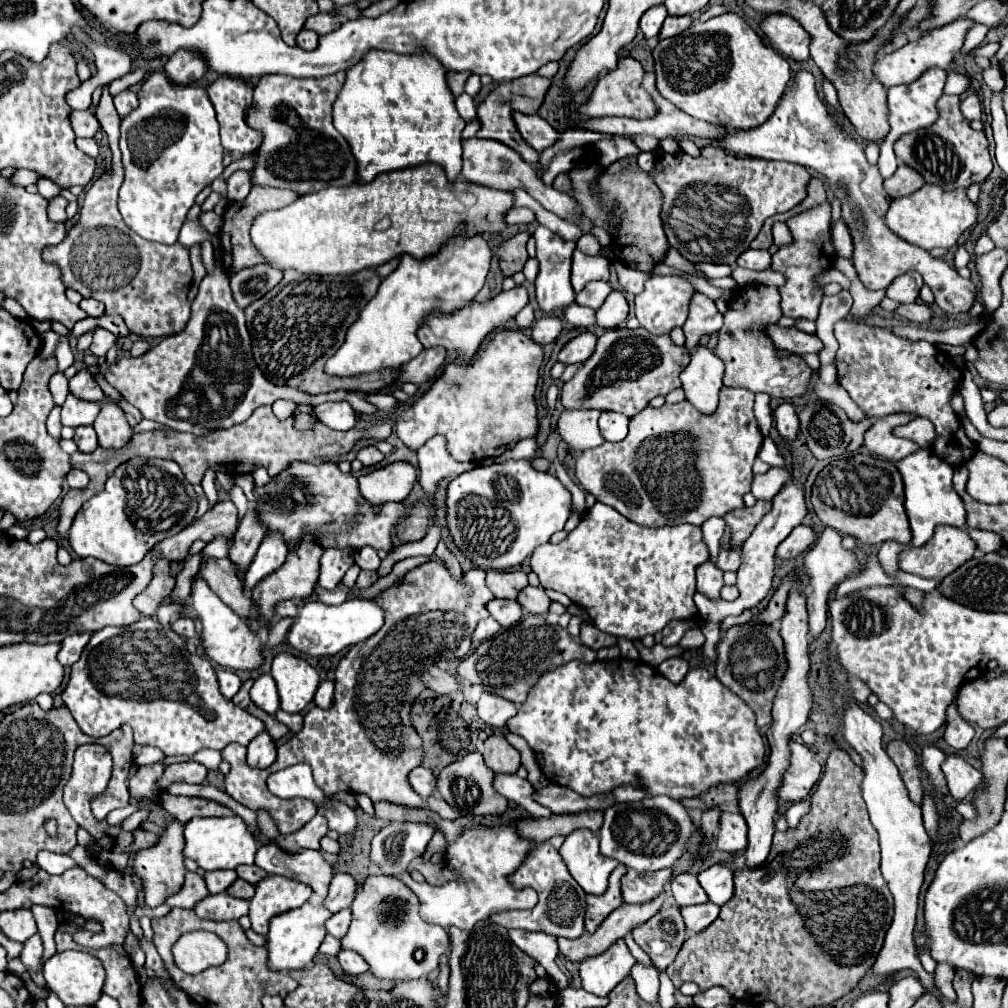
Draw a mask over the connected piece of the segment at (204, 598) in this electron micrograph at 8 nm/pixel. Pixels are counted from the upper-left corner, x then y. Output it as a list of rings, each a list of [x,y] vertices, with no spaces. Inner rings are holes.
[[[200,575],[192,579],[192,595],[189,597],[189,604],[196,611],[198,619],[202,621],[202,649],[212,663],[232,671],[238,669],[246,671],[246,669],[260,667],[260,663],[264,661],[260,637],[248,629],[246,621],[240,615],[236,615],[226,603],[222,603],[222,599],[218,599],[218,595],[214,595],[210,585],[204,583]]]

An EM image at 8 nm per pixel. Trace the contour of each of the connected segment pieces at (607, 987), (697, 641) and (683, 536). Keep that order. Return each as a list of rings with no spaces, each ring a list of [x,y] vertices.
[[[618,939],[604,953],[582,961],[580,965],[582,987],[588,993],[606,997],[624,977],[628,977],[634,963],[636,959],[632,957],[628,945],[624,943],[624,939]]]
[[[694,627],[694,629],[684,633],[684,637],[680,641],[680,647],[694,649],[694,647],[702,647],[702,643],[704,643],[704,635],[702,635],[702,631],[698,627]]]
[[[598,501],[562,543],[544,543],[536,547],[530,557],[530,567],[544,589],[568,595],[574,605],[588,613],[600,631],[614,637],[642,639],[644,635],[662,631],[672,619],[690,619],[698,615],[692,597],[696,593],[696,567],[704,561],[708,561],[708,547],[702,541],[700,527],[642,527],[620,515],[614,507]]]

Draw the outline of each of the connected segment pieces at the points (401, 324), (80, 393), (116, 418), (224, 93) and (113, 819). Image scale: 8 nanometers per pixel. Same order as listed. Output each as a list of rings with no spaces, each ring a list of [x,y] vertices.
[[[482,235],[448,239],[448,243],[426,261],[402,255],[400,265],[390,277],[382,279],[374,299],[366,303],[358,319],[350,325],[350,331],[346,331],[346,339],[340,349],[326,361],[326,373],[336,377],[354,377],[382,369],[398,369],[412,361],[418,355],[416,329],[422,325],[424,317],[436,307],[454,311],[472,301],[484,285],[490,261],[492,251]]]
[[[88,369],[78,371],[70,379],[70,393],[84,399],[84,401],[102,401],[102,397],[104,397],[100,385],[96,383],[94,375]]]
[[[108,403],[100,409],[94,421],[94,429],[98,433],[98,443],[104,449],[122,447],[132,437],[132,429],[124,417],[124,411],[114,403]]]
[[[218,77],[210,87],[208,87],[208,97],[216,109],[218,123],[220,123],[220,137],[222,137],[222,147],[230,153],[252,153],[258,149],[262,143],[262,135],[254,129],[250,129],[244,121],[244,109],[252,103],[252,83],[242,81],[242,79],[232,79],[232,77]]]
[[[129,804],[125,808],[116,809],[116,810],[111,811],[107,815],[106,820],[110,825],[117,825],[120,822],[122,822],[126,817],[130,816],[136,811],[138,811],[138,807],[133,806],[132,804]]]

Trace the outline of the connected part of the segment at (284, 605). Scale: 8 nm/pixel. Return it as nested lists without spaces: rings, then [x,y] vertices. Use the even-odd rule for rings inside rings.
[[[282,601],[282,603],[278,603],[278,607],[276,607],[276,617],[280,619],[280,617],[298,617],[298,611],[300,611],[300,607],[298,607],[298,603],[296,601]]]

